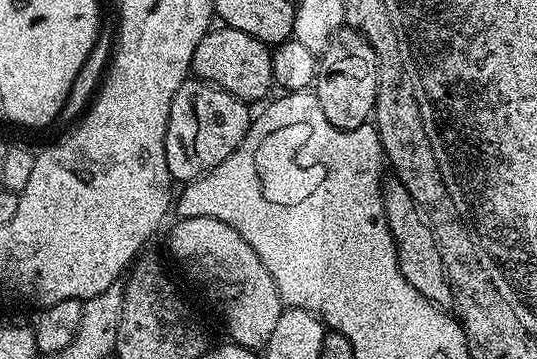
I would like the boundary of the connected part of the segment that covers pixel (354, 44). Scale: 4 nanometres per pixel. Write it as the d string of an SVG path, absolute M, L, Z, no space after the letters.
M342 27L333 34L329 46L319 57L315 92L327 123L340 129L358 129L374 116L377 108L377 56L371 43L352 27Z

